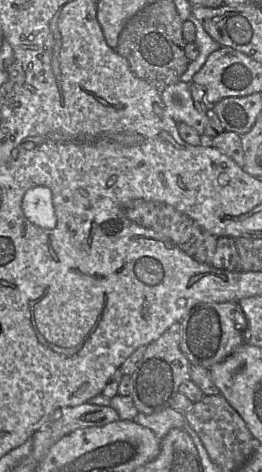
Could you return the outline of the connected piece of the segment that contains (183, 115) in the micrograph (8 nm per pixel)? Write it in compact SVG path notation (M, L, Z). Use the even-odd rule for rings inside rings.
M179 81L168 85L160 92L160 95L169 115L175 122L184 122L201 136L203 135L208 117L206 113L195 108L189 83Z

